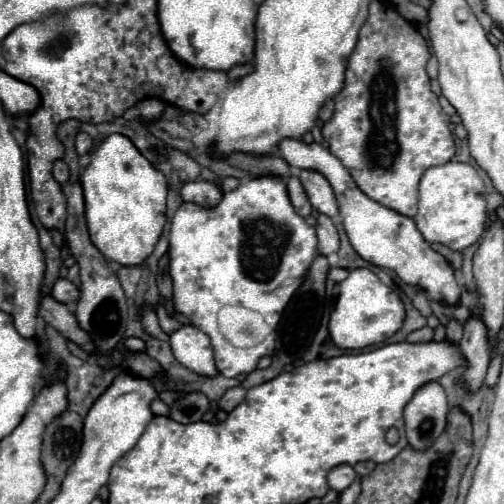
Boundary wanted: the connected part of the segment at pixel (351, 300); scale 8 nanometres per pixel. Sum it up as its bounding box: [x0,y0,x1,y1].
[330,267,404,349]

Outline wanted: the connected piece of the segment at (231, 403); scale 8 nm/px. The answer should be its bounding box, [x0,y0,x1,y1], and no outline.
[218,387,246,413]

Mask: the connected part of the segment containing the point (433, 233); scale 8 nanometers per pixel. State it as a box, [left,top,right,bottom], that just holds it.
[414,161,486,251]

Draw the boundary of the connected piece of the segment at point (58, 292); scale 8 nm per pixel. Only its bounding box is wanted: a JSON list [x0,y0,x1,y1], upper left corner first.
[52,279,80,303]

